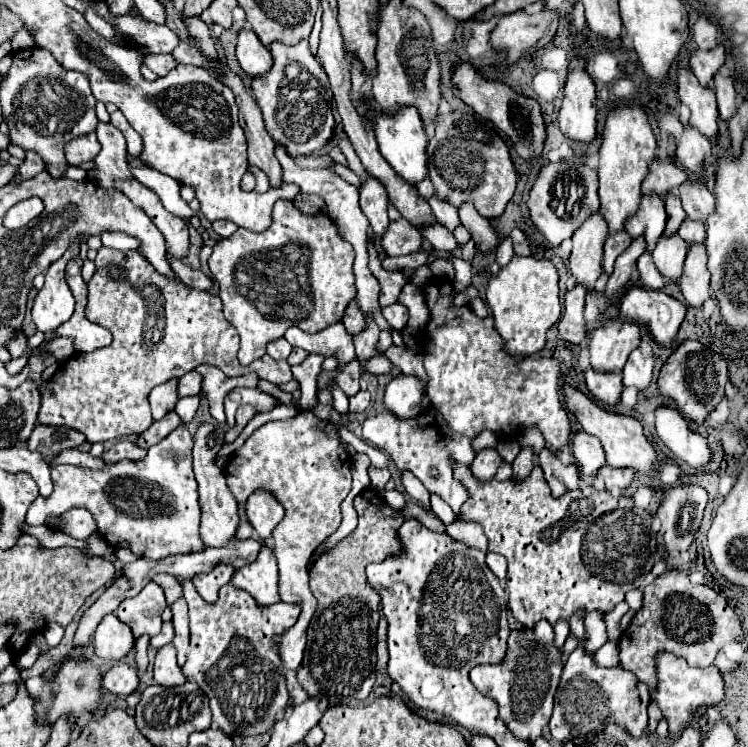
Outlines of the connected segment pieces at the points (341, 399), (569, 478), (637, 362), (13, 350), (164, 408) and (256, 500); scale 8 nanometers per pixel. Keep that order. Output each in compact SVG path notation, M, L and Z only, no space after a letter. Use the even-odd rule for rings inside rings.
M332 384L332 396L334 396L332 408L338 410L340 414L348 412L348 396L346 396L342 390L338 390L338 386L334 386L334 384Z
M542 448L542 452L538 454L538 464L546 474L546 482L552 490L552 496L558 498L568 490L578 488L580 476L578 476L578 468L574 464L564 466L558 456L554 452L550 452L548 448Z
M636 348L622 370L624 386L636 386L638 390L646 390L652 380L652 370L654 370L654 358L652 356L644 358L640 348Z
M12 334L10 342L6 344L6 350L12 354L12 358L22 356L22 354L26 352L26 336L24 336L24 334L20 334L20 336L14 336L14 334Z
M168 380L154 387L154 390L148 394L154 420L160 420L162 416L166 416L166 412L174 410L174 404L178 402L176 386L178 386L178 380Z
M256 490L246 500L246 516L260 540L270 542L274 526L284 518L284 508L268 490Z

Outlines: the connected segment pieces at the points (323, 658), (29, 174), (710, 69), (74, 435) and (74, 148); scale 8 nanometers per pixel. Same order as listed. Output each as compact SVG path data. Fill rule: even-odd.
M366 488L354 498L358 512L358 526L328 554L320 556L310 572L310 588L318 600L314 618L306 630L308 642L304 660L298 668L298 680L310 696L326 698L330 706L358 704L368 698L374 686L376 666L376 628L378 628L378 606L380 594L372 590L366 580L364 568L370 562L382 562L388 554L400 550L396 530L406 518L416 518L430 530L444 530L444 522L422 510L418 504L408 504L402 512L392 510L380 492Z
M26 152L26 160L18 168L20 168L20 174L16 176L14 182L22 182L22 180L28 180L28 178L34 178L36 174L40 174L44 170L44 162L42 162L42 158L38 158L38 154Z
M718 44L712 50L692 50L690 54L690 68L698 76L704 86L710 86L714 74L724 64L724 46Z
M36 424L34 432L28 438L28 448L38 450L46 460L52 460L54 454L66 450L66 448L78 448L86 442L86 438L72 428L66 426L44 426Z
M94 132L84 134L82 138L74 138L72 142L66 144L66 160L68 164L80 164L80 162L90 162L96 158L100 150L100 142Z

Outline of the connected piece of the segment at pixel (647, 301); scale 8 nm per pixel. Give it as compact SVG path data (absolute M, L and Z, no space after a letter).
M630 286L620 298L620 312L632 322L648 322L654 340L668 348L686 316L686 306L660 290Z

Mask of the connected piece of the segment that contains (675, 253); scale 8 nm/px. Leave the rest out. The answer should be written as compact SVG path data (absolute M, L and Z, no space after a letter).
M670 234L670 238L666 238L666 236L658 238L658 242L652 250L652 258L654 258L656 268L662 272L662 276L676 282L682 276L686 252L688 252L686 242L682 242L682 238L678 238L678 234Z

